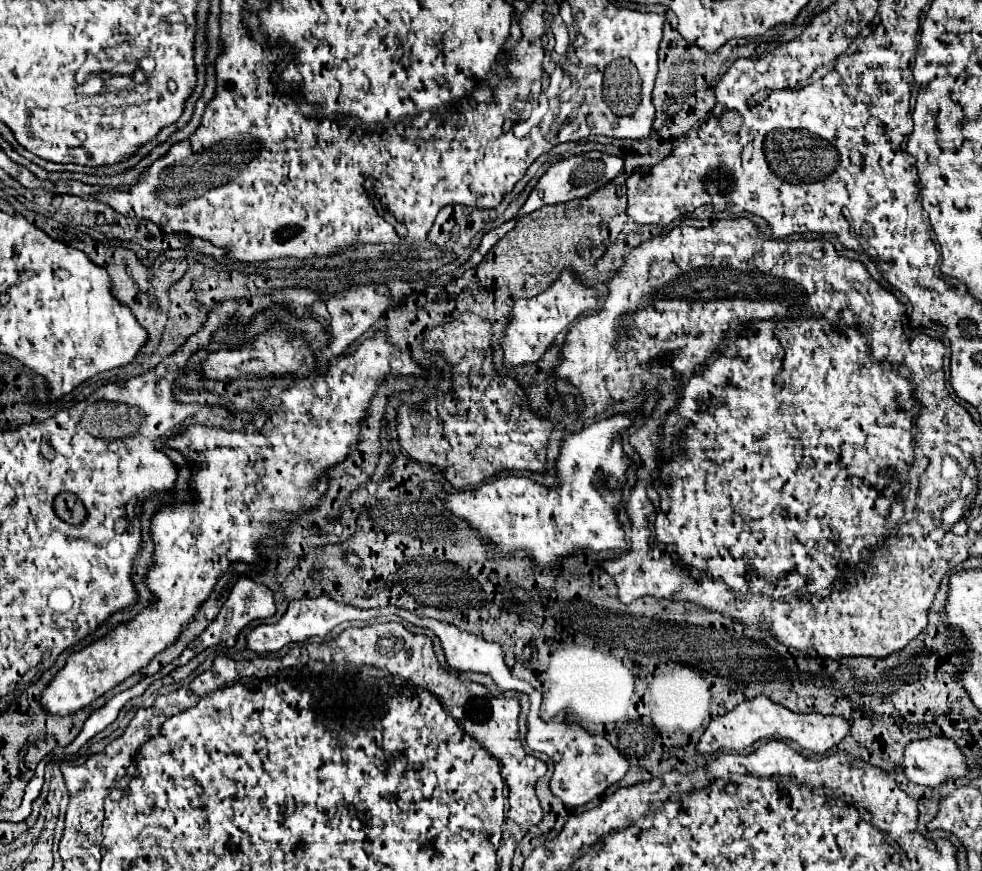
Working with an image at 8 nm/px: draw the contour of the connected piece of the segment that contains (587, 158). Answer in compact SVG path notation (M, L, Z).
M589 151L583 155L573 155L567 157L555 165L551 165L543 177L539 179L537 185L543 185L545 191L545 205L555 205L555 203L567 203L571 199L577 197L585 197L593 191L597 191L599 187L603 187L605 183L609 183L611 179L615 179L621 171L623 171L625 161L621 157L609 155L609 153L601 153L601 151Z

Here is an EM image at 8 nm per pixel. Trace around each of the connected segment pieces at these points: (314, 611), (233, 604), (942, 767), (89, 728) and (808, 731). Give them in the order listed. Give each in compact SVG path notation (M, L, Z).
M317 597L317 599L297 599L291 601L287 607L287 613L273 625L257 625L247 633L247 647L255 653L275 653L287 643L301 643L309 637L325 637L333 627L345 621L369 621L369 615L365 609L357 609L351 605L337 603L329 597Z
M239 577L237 583L233 585L233 595L227 597L227 601L223 603L219 615L211 621L211 625L207 627L207 631L203 631L203 635L197 635L197 637L193 639L193 645L187 645L187 649L183 651L183 655L179 655L179 659L175 659L173 663L169 663L159 675L163 677L163 675L171 673L173 669L185 665L189 659L193 659L197 653L201 653L203 649L207 649L207 647L211 647L211 645L227 645L227 647L233 647L233 645L235 645L235 639L237 639L237 633L239 633L245 625L249 625L253 619L267 619L267 617L271 617L271 615L275 615L273 591L271 591L269 587L265 587L265 585L259 585L259 583L251 581L251 579Z
M935 735L913 741L905 749L903 773L917 785L935 787L949 777L963 777L965 769L965 757L951 739Z
M143 679L143 681L139 681L137 685L133 685L131 689L127 689L127 691L123 691L123 693L117 693L115 697L111 697L107 705L95 709L95 711L89 715L89 719L85 721L83 731L81 731L81 733L75 737L75 741L69 745L69 753L75 753L75 751L77 751L79 747L83 747L89 739L93 739L97 733L101 733L107 725L111 725L111 723L117 719L121 707L123 707L129 699L143 695L143 691L145 691L147 687L149 687L149 679Z
M755 697L751 701L745 701L737 705L733 711L729 711L723 717L717 717L709 723L705 729L701 741L697 743L697 755L709 757L717 753L719 749L731 749L741 751L745 747L751 747L759 739L783 739L783 741L795 741L801 749L809 749L813 753L825 753L833 745L837 745L849 731L849 723L843 717L837 715L819 715L819 713L793 713L785 709L783 705L777 705L769 701L767 697Z

